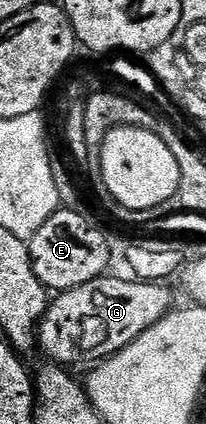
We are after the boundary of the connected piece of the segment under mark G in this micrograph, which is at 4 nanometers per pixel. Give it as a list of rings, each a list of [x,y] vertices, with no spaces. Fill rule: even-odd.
[[[111,276],[97,277],[76,289],[60,292],[50,302],[46,316],[39,322],[37,343],[55,360],[52,362],[63,367],[79,365],[82,361],[91,361],[90,363],[102,362],[115,353],[120,353],[125,346],[136,341],[141,334],[149,331],[158,321],[172,312],[171,293],[167,290],[168,286],[166,284],[138,279],[122,281],[119,277]]]

